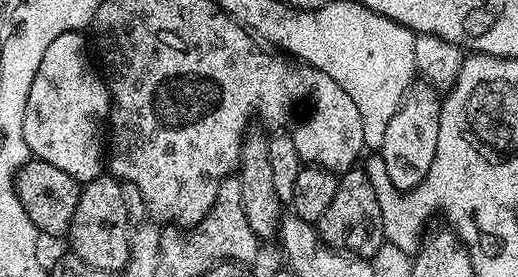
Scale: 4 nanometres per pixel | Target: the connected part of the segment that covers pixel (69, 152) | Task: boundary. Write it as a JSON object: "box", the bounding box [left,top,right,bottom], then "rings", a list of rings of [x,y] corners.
{"box":[25,31,111,183],"rings":[[[76,31],[57,35],[53,43],[49,43],[45,55],[41,55],[41,67],[37,67],[37,75],[33,75],[33,87],[29,87],[29,99],[25,103],[25,143],[32,154],[45,163],[53,163],[53,167],[65,171],[65,175],[73,175],[73,179],[86,183],[97,179],[105,169],[105,122],[111,112],[111,93],[107,90],[107,82],[100,70],[91,66],[87,58],[89,41],[82,32]]]}

